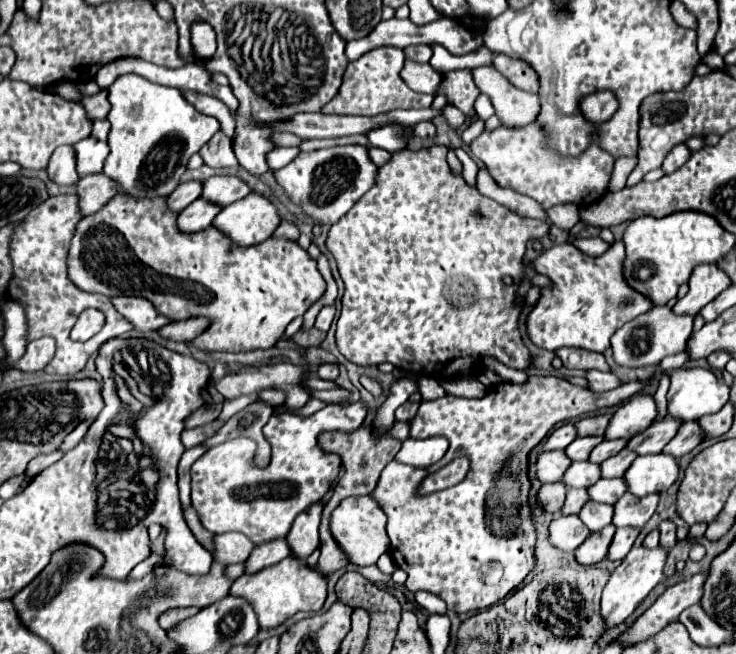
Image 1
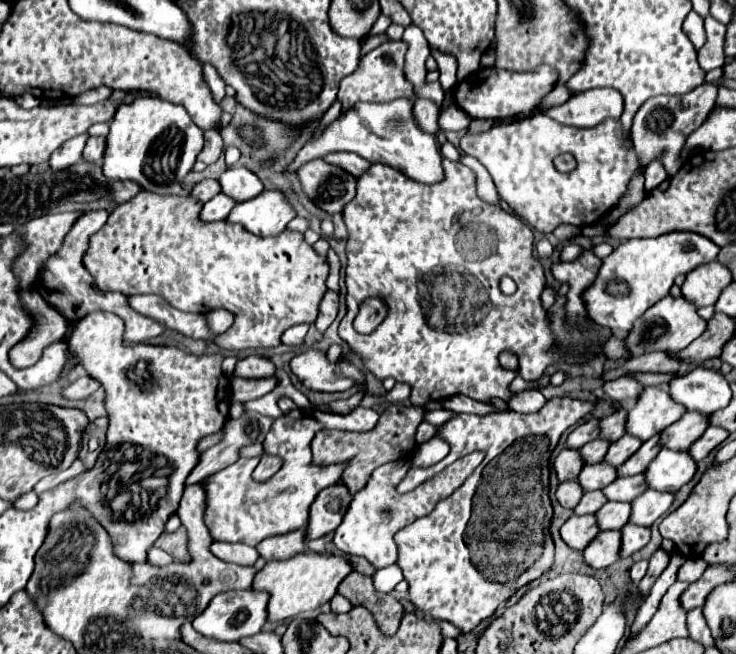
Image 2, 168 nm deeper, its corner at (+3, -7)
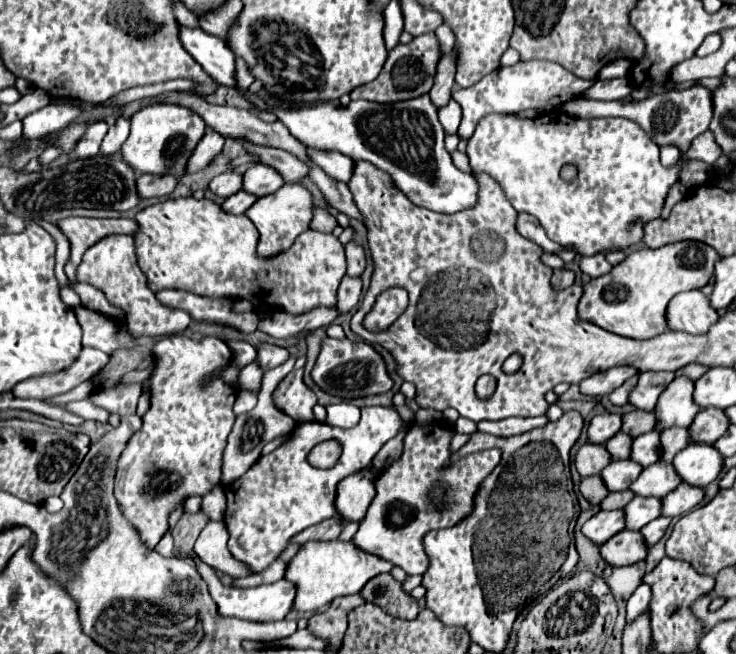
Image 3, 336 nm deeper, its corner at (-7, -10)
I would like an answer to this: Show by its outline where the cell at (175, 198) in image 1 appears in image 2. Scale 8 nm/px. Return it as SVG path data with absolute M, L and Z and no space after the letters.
M203 179L203 181L199 181L199 183L193 187L191 195L193 195L195 199L199 199L201 203L207 203L207 201L209 201L211 197L215 197L219 191L221 191L221 185L219 185L217 179Z

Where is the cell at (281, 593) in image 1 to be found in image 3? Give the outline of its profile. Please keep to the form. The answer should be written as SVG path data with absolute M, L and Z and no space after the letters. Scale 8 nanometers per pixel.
M307 542L299 548L299 552L291 558L285 578L291 580L297 588L293 610L297 612L317 612L321 606L331 604L339 596L357 594L367 580L381 572L389 572L393 564L387 564L387 560L381 560L373 554L367 554L359 548L355 548L351 542Z

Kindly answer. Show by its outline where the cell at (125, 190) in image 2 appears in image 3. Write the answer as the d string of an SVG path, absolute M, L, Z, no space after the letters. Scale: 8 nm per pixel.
M143 174L137 178L137 192L141 198L161 198L173 192L177 184L175 176L151 176Z

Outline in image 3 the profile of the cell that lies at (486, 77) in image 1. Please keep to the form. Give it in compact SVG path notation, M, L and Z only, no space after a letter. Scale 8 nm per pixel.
M615 78L615 80L595 80L595 84L583 92L583 98L589 100L621 100L633 92L633 82L627 78Z

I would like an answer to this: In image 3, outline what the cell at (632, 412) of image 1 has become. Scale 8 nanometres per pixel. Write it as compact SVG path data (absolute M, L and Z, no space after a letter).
M675 378L665 392L659 396L659 402L655 406L655 416L659 424L655 426L655 432L663 432L671 426L683 426L687 428L697 412L701 410L693 402L693 382L689 378Z

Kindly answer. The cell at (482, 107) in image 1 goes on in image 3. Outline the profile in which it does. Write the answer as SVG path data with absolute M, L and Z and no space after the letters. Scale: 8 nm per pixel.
M529 60L519 62L509 68L499 68L485 78L481 78L475 86L459 88L455 86L453 98L463 108L463 120L459 126L459 138L469 138L479 124L479 120L487 114L517 114L529 108L543 108L553 102L567 102L581 96L593 82L581 80L569 70L565 70L561 64L545 62L545 60Z

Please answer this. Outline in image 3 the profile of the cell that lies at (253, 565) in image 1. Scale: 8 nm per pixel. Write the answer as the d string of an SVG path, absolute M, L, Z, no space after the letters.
M333 516L331 520L323 520L323 524L315 524L315 528L307 528L303 532L299 532L299 536L295 536L295 540L291 540L291 544L307 544L311 540L315 542L329 542L335 540L343 530L343 524L339 522L337 516Z

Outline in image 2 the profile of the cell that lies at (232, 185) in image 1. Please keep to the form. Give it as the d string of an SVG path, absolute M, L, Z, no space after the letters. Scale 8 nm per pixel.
M229 167L221 175L219 183L221 183L221 191L229 197L235 197L237 203L257 197L263 191L261 179L247 167Z

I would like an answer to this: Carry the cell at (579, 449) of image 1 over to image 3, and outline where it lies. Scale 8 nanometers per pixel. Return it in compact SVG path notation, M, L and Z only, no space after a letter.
M617 432L611 440L605 442L605 448L607 448L607 452L611 452L613 460L625 460L625 458L629 458L631 436L627 436L623 432Z

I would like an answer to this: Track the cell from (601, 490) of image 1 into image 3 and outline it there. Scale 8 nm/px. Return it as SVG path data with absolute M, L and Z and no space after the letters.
M653 464L643 468L639 478L631 484L631 492L635 496L659 496L663 498L673 488L677 488L681 478L675 474L671 464Z

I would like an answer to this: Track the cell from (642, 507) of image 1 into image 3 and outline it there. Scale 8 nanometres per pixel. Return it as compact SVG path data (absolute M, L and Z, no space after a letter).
M679 484L675 490L671 490L661 500L663 500L661 516L677 518L677 516L683 516L683 514L691 512L703 500L703 488L689 486L689 484Z

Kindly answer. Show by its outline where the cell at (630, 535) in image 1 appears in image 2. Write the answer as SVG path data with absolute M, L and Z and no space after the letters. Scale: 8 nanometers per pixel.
M627 523L625 529L621 529L621 533L623 533L621 557L631 557L635 551L643 549L643 547L649 543L651 529L649 529L649 527L641 527L641 525Z

